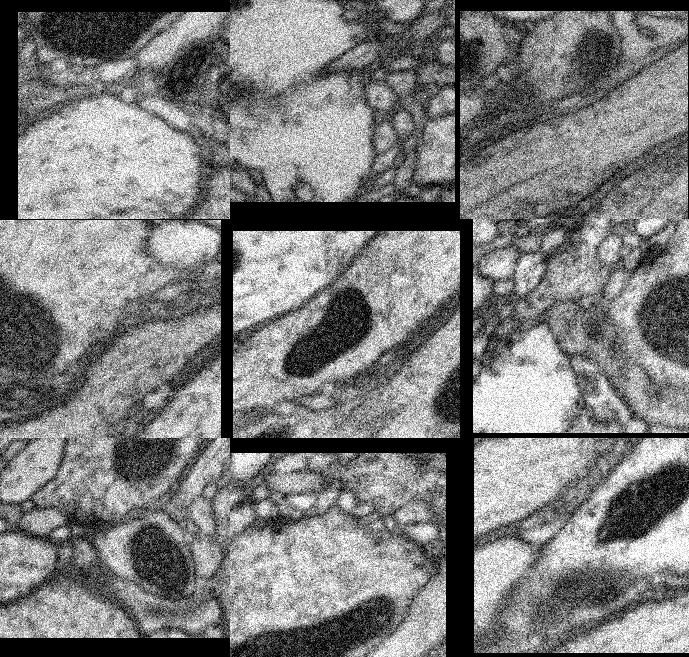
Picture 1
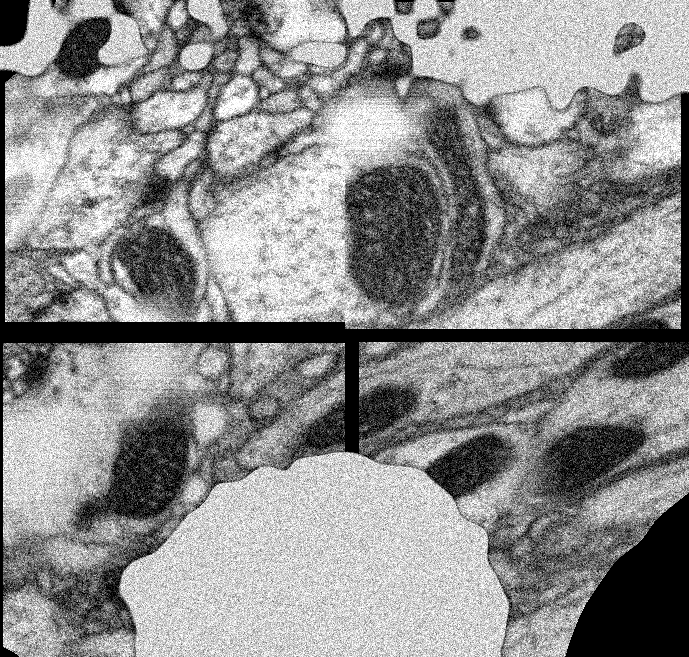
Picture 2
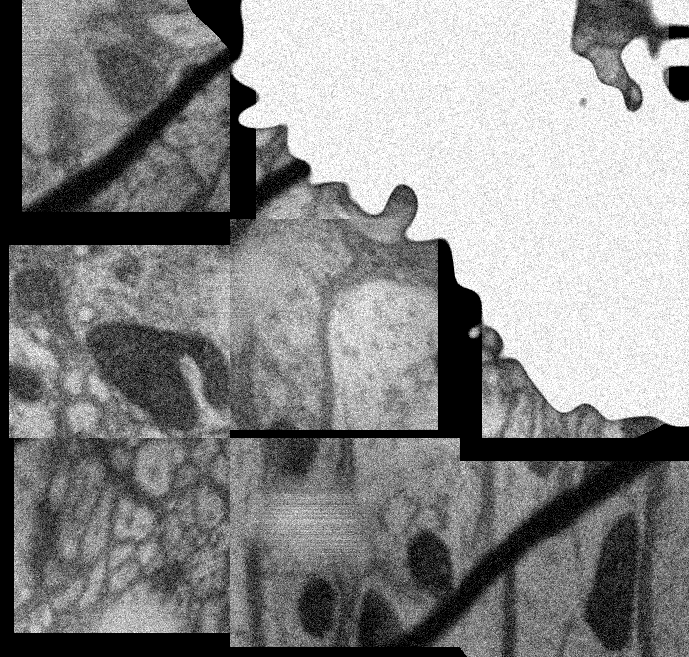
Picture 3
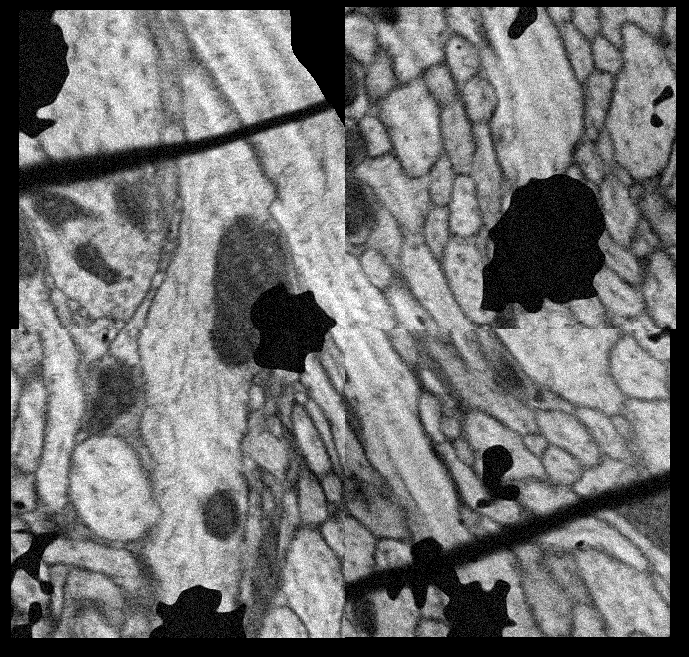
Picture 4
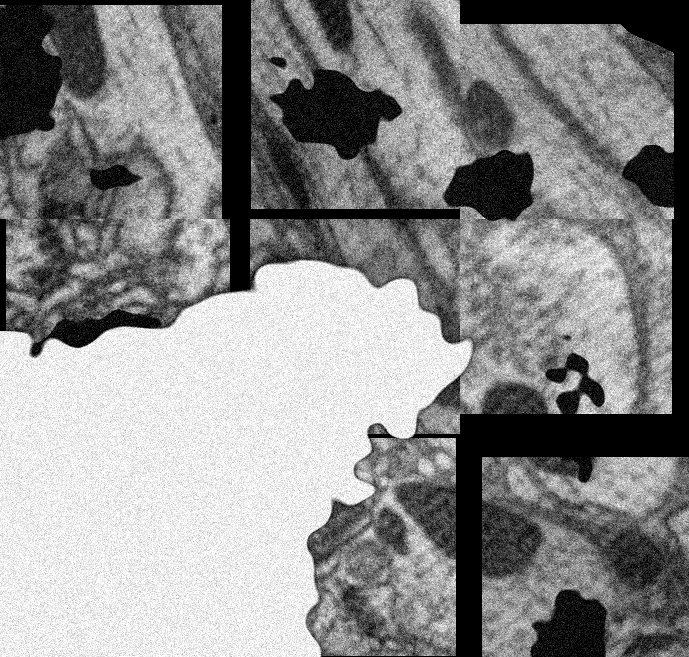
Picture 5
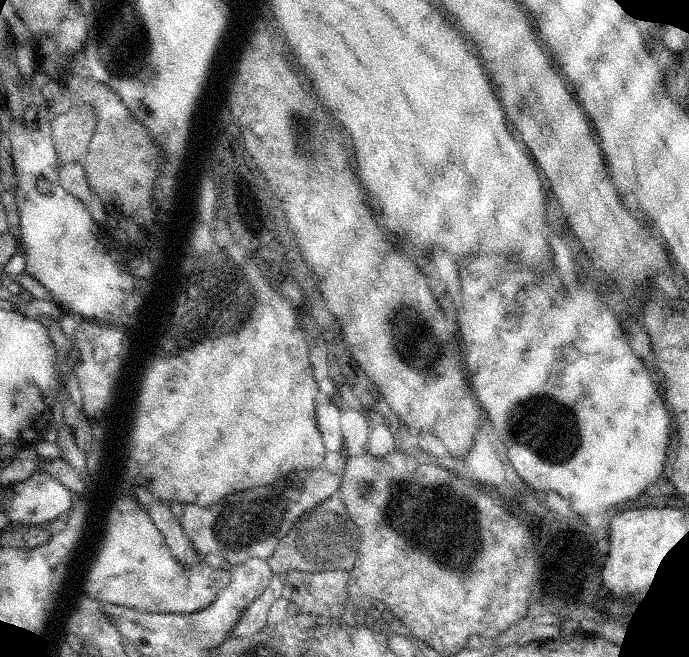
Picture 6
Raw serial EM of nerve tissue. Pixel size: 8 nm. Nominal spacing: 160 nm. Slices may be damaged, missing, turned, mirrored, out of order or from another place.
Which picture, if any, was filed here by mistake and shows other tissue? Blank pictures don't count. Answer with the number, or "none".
4

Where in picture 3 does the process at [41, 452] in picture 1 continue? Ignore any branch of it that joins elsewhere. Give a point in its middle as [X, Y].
[156, 460]

